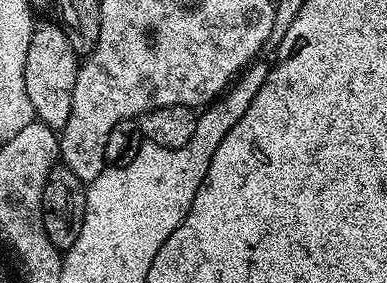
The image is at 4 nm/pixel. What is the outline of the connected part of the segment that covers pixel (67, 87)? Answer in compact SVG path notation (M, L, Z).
M38 23L31 34L31 46L27 46L25 63L27 98L33 107L34 117L54 130L64 128L67 118L71 118L71 94L75 94L79 57L69 38L69 33L60 23Z

